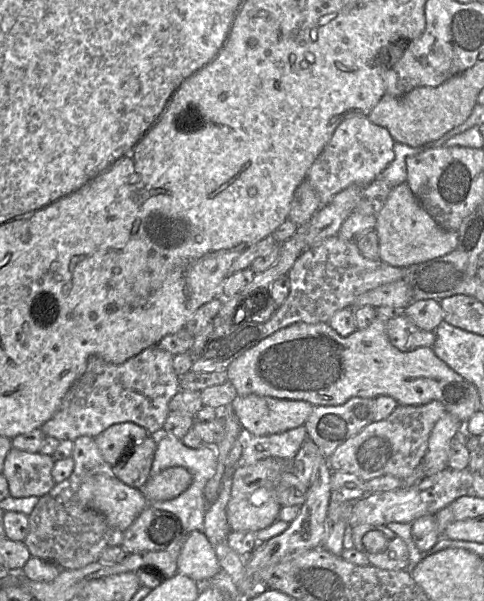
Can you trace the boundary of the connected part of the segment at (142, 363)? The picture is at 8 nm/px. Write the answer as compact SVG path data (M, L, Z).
M157 345L115 365L91 356L85 373L64 396L55 414L41 426L46 436L74 441L80 436L97 437L114 424L132 422L159 436L169 414L169 402L180 391L180 379L173 368L174 355Z

